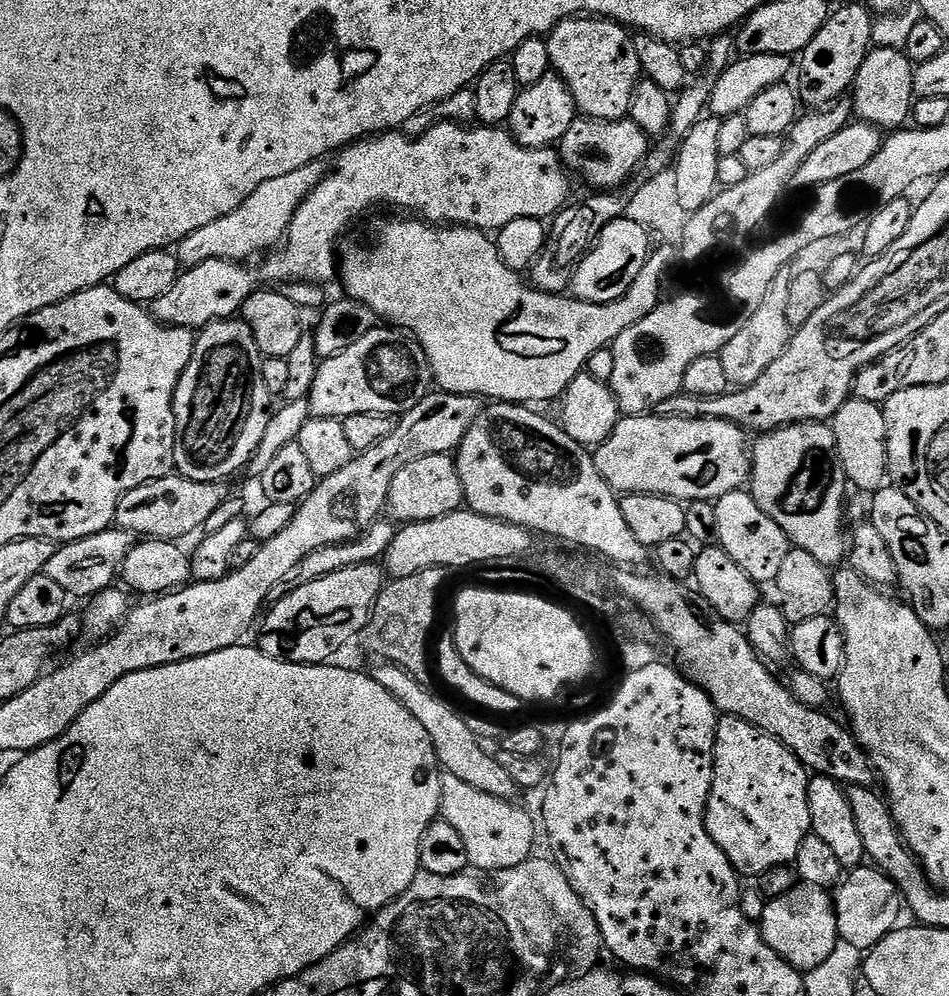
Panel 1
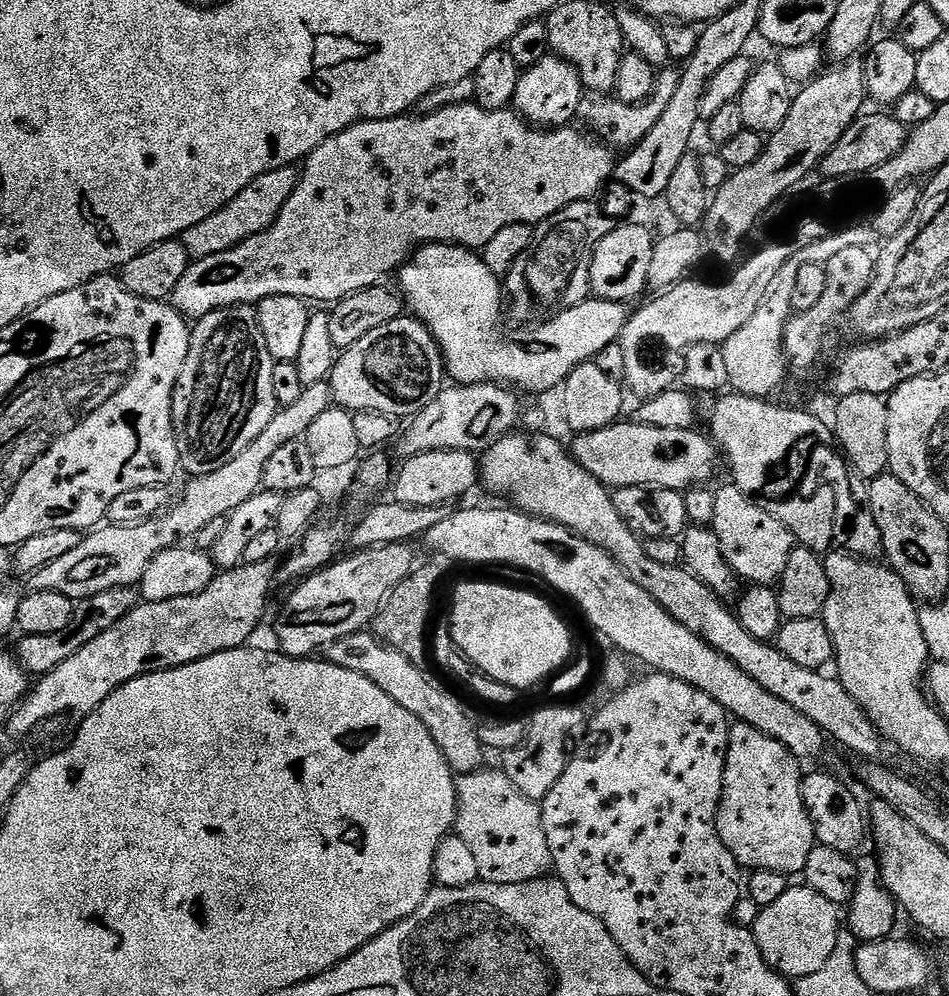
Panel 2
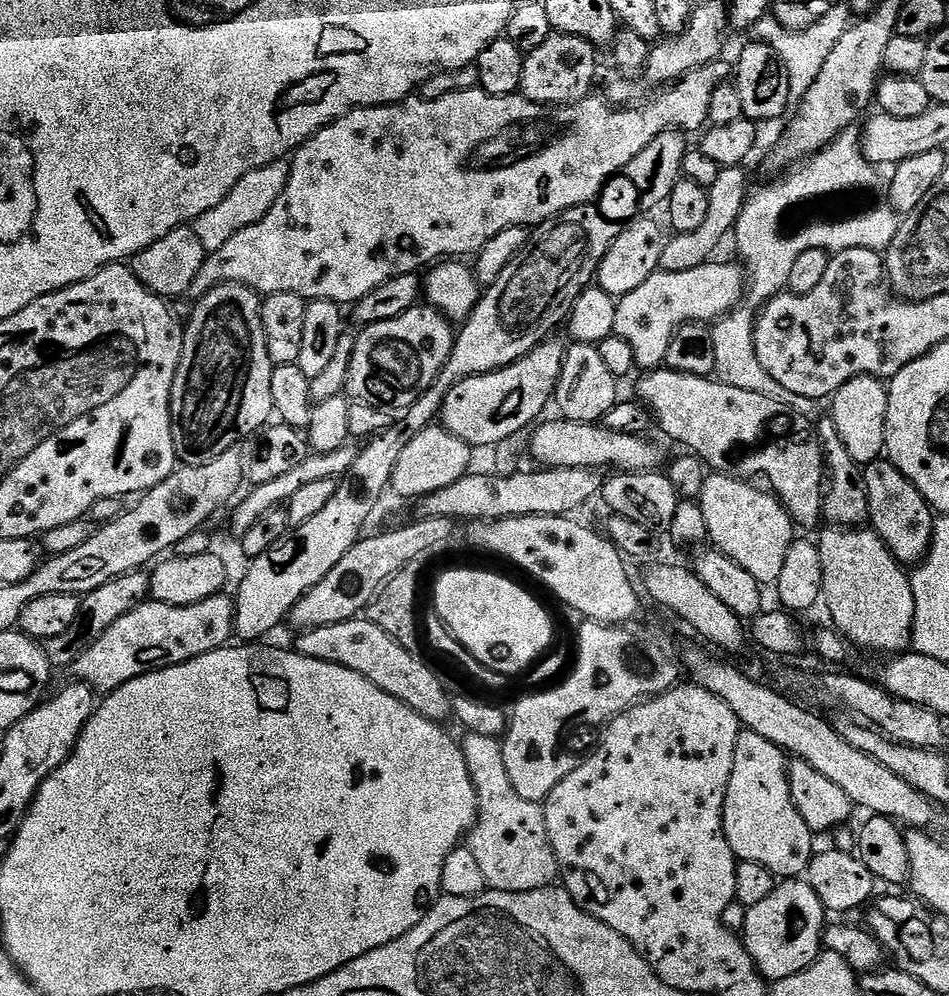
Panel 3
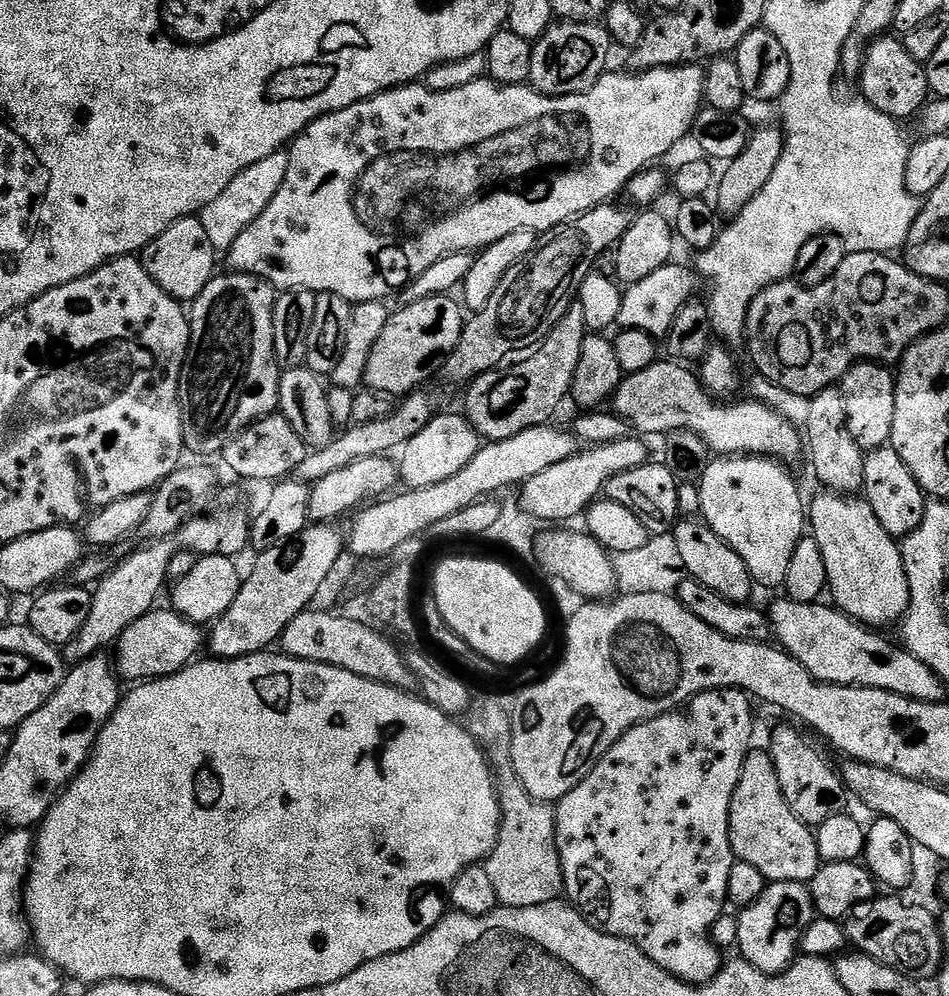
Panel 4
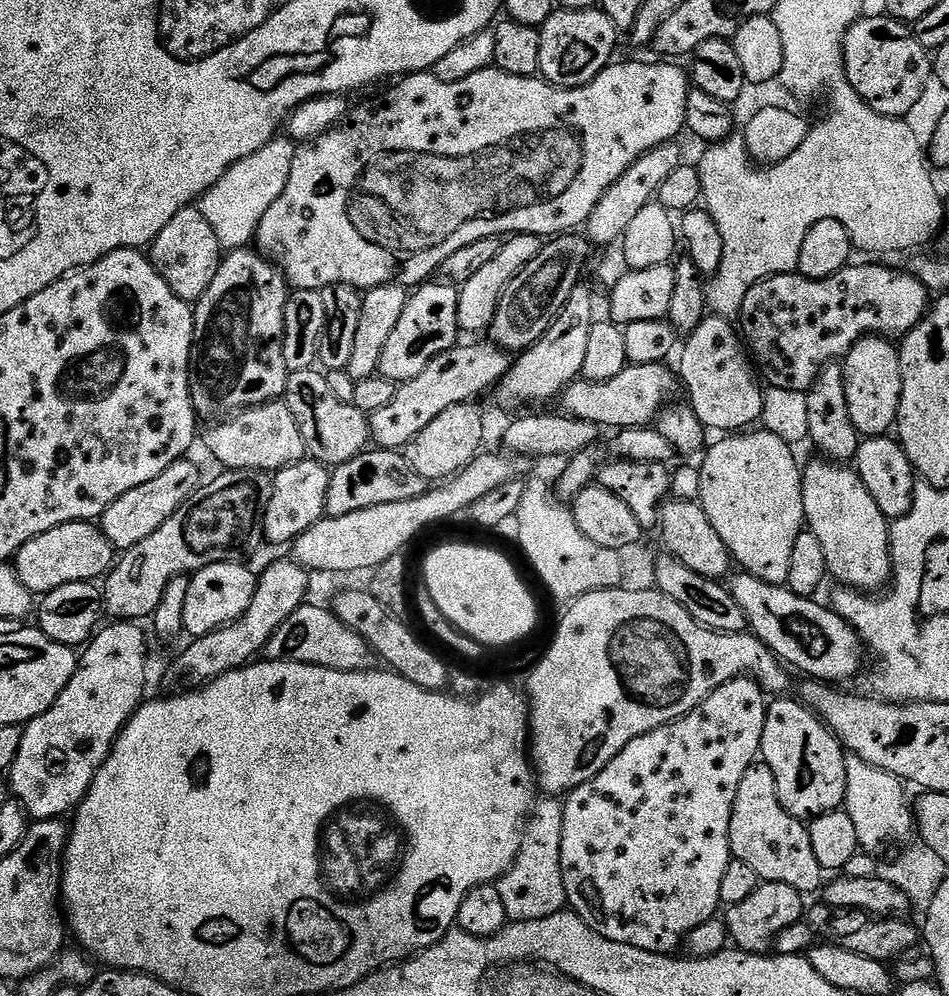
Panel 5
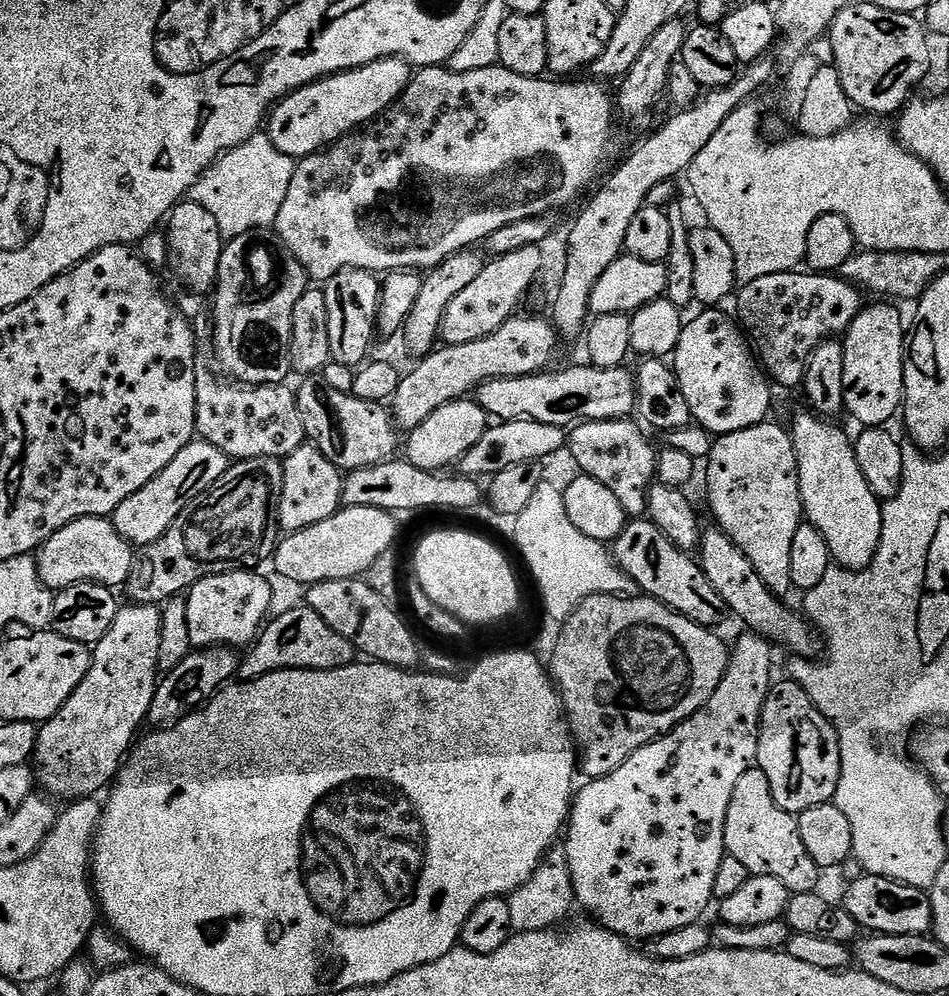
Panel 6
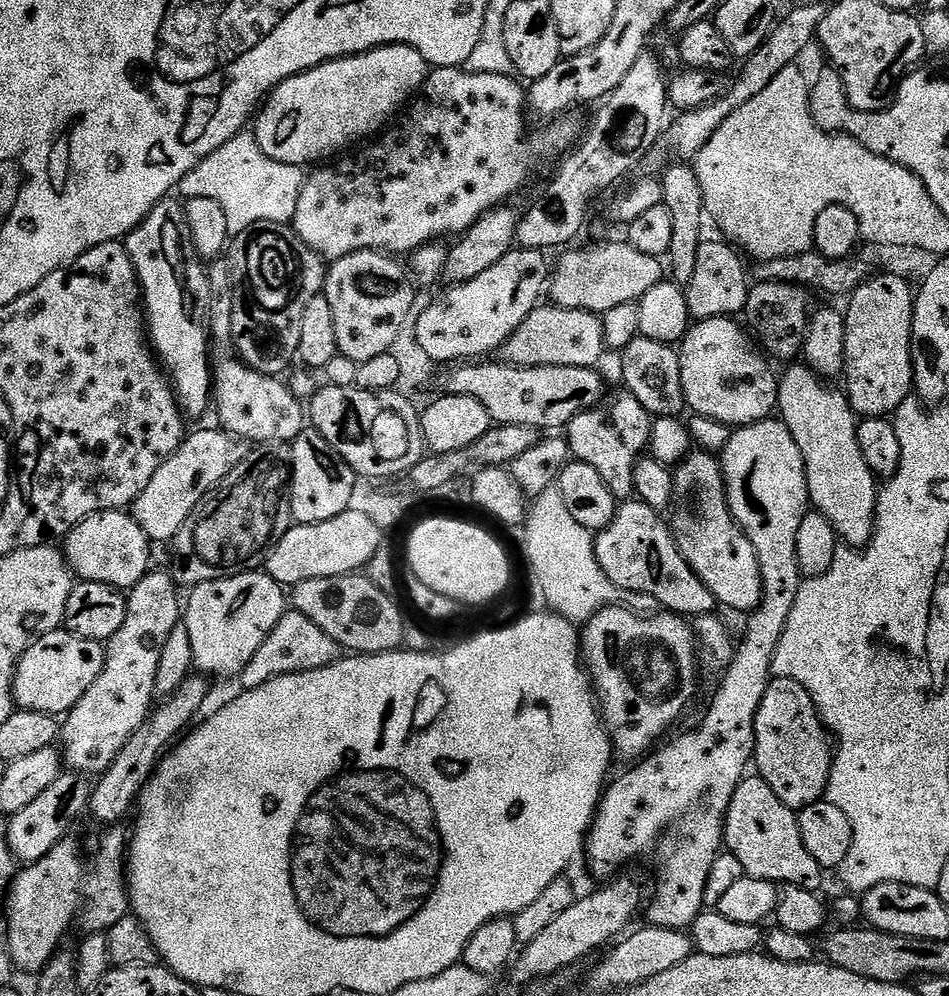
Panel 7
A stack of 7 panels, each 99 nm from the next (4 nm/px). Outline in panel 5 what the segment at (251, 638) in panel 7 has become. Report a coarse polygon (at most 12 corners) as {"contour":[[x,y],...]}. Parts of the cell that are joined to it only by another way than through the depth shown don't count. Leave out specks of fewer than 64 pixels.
{"contour":[[244,562],[211,564],[186,593],[185,633],[244,616],[257,579]]}

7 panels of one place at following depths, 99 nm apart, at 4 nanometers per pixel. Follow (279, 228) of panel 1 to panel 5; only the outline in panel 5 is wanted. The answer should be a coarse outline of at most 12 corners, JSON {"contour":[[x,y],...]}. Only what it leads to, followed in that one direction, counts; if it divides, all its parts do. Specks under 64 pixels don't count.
{"contour":[[271,140],[200,197],[221,249],[247,248],[297,145]]}

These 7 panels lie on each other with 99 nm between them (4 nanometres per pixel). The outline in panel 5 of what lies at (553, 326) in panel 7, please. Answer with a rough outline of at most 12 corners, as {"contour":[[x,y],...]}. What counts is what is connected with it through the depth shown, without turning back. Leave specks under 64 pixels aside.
{"contour":[[457,343],[368,416],[377,448],[403,450],[438,414],[495,389],[513,357]]}

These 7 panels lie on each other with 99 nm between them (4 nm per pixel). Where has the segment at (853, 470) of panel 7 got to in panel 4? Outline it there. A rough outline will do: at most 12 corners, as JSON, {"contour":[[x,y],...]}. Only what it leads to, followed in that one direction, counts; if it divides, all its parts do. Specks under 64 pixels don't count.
{"contour":[[859,495],[810,500],[835,607],[873,630],[903,621],[897,537]]}

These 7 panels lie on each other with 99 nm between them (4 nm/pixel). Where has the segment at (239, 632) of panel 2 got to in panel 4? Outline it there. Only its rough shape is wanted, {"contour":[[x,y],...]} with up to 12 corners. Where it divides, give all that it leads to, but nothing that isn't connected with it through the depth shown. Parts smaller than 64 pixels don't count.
{"contour":[[153,610],[116,641],[125,681],[159,680],[201,655],[201,625]]}

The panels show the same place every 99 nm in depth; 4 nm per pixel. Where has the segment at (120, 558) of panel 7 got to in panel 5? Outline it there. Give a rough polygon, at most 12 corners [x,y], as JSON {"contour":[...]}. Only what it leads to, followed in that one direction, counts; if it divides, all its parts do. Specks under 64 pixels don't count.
{"contour":[[92,522],[30,538],[14,567],[47,594],[99,581],[113,546]]}

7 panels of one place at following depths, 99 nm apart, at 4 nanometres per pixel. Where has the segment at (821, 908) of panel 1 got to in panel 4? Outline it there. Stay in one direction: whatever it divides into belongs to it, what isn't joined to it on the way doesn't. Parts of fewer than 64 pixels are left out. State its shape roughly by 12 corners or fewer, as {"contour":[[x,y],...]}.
{"contour":[[772,882],[738,912],[739,955],[792,967],[814,919],[805,885]]}

